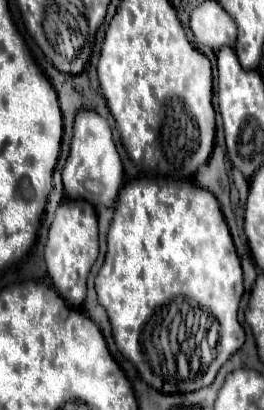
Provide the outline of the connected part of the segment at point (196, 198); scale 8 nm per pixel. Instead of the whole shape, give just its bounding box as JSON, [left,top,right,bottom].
[96,177,246,393]

